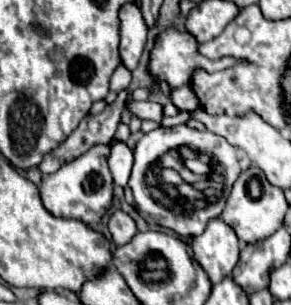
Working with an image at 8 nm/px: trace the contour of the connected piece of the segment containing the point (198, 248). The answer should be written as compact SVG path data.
M222 218L210 220L204 234L196 236L192 242L194 258L210 276L212 284L232 274L238 262L238 250L238 236Z

